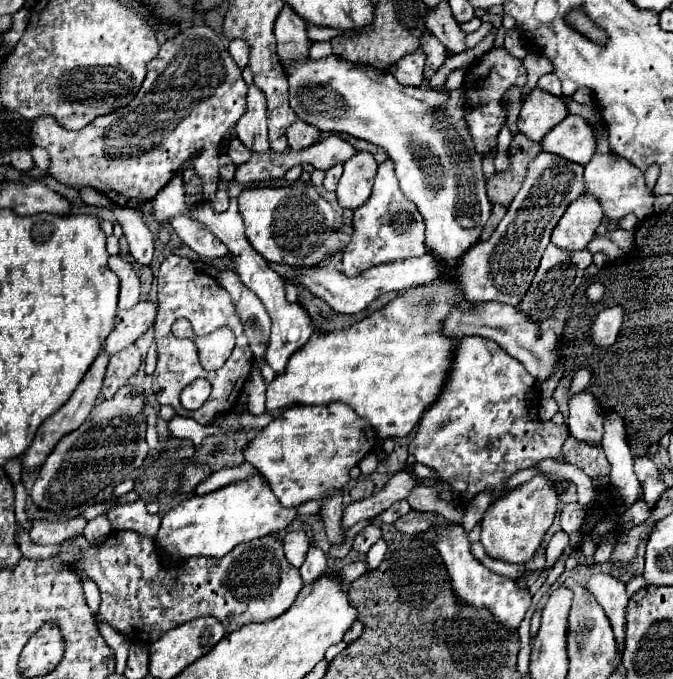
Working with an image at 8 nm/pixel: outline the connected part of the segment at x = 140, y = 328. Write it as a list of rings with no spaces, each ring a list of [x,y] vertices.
[[[138,303],[132,309],[118,311],[116,315],[116,329],[108,335],[104,353],[116,355],[124,347],[132,345],[138,337],[142,337],[156,319],[156,305],[154,303]]]

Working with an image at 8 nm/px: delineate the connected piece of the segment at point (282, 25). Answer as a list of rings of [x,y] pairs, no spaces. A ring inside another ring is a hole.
[[[284,5],[280,15],[276,17],[274,37],[278,45],[278,57],[282,59],[282,63],[308,57],[310,43],[306,37],[306,21],[298,17],[292,11],[292,7]]]

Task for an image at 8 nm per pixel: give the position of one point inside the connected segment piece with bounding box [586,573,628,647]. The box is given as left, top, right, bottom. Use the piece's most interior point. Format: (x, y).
(611, 594)

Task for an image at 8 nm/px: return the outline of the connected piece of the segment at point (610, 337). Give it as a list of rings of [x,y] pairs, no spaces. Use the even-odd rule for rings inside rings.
[[[620,306],[607,307],[596,317],[592,329],[592,341],[596,345],[608,347],[616,341],[623,323],[623,309]]]

